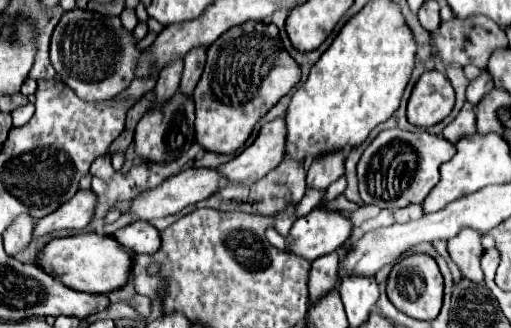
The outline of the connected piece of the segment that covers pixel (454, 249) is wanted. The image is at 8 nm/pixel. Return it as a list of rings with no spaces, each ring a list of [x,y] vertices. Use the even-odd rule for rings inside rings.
[[[462,229],[456,237],[448,239],[448,253],[466,279],[474,283],[484,279],[480,269],[480,257],[484,253],[480,233],[476,233],[474,229]]]

